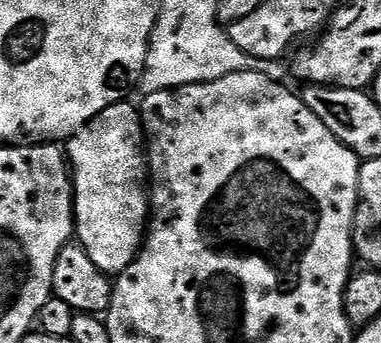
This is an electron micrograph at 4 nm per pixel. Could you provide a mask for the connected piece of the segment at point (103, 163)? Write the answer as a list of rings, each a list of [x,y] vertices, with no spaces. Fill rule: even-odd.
[[[124,100],[118,102],[116,106],[105,108],[96,116],[93,121],[86,122],[80,130],[70,135],[65,142],[65,153],[71,168],[71,181],[75,187],[75,232],[74,237],[78,245],[85,248],[89,260],[101,268],[109,276],[118,276],[133,264],[133,260],[138,256],[139,251],[145,241],[145,231],[149,225],[149,167],[147,165],[147,155],[145,153],[145,139],[143,137],[143,122],[139,119],[139,111],[134,105],[130,106],[130,101]]]

